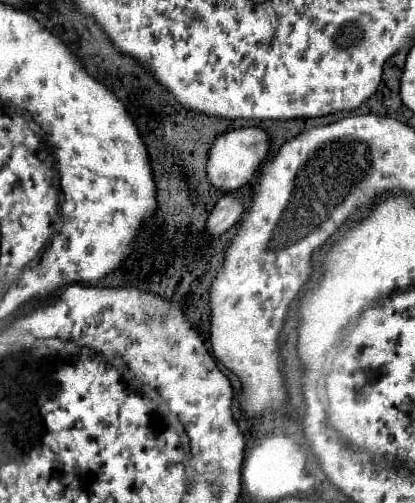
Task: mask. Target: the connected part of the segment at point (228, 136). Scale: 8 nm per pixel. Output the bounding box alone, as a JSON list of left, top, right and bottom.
[207,127,269,191]

